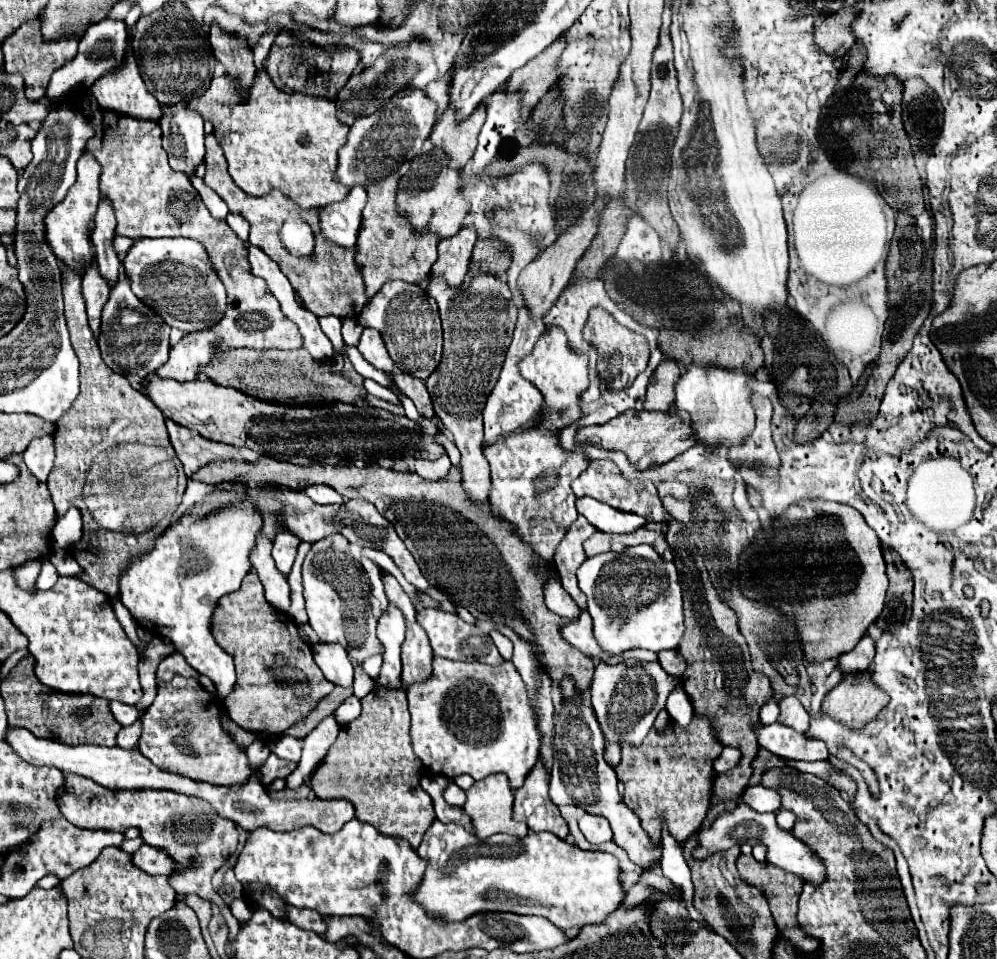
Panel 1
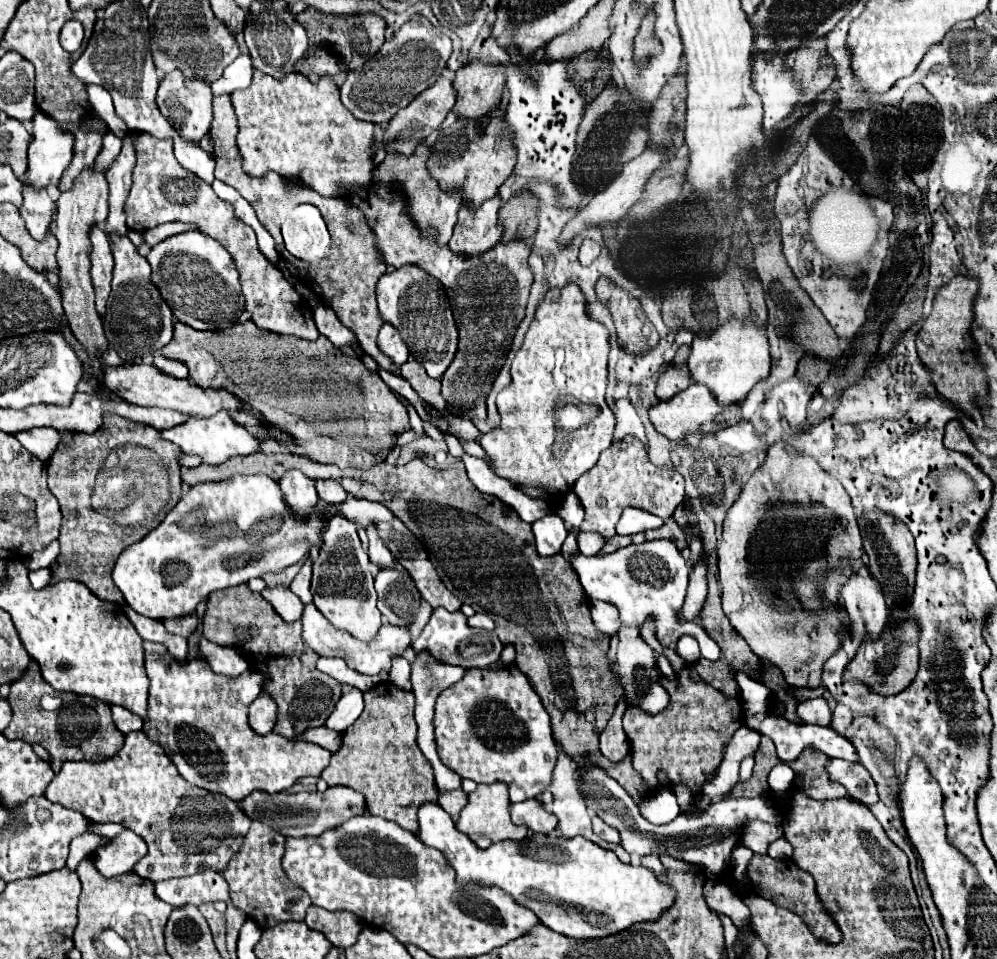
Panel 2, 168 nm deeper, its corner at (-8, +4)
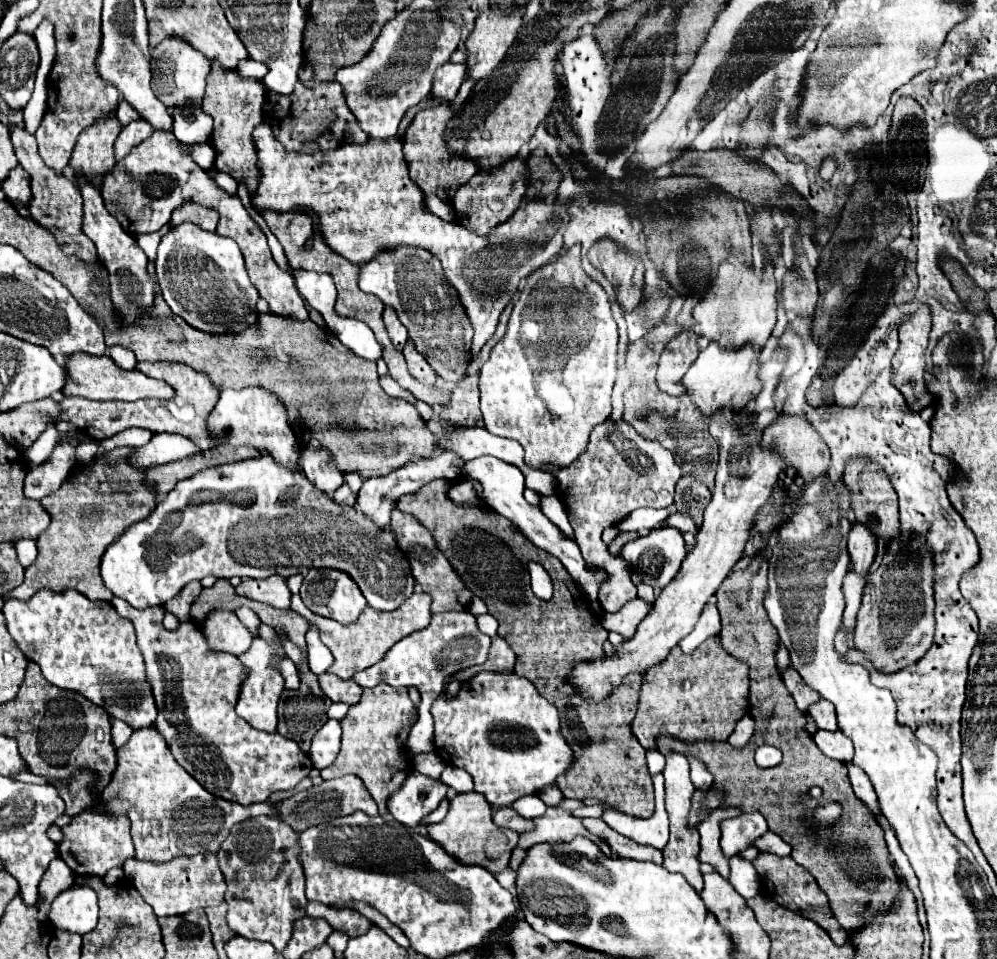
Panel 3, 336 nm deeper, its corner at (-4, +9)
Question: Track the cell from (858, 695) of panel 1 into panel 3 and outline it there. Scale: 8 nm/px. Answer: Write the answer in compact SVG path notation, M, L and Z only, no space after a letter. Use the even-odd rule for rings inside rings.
M900 536L900 540L892 542L892 548L882 558L882 564L876 572L868 576L868 584L864 588L862 606L858 610L856 630L854 630L854 646L860 650L878 672L894 674L900 668L916 664L932 646L934 638L934 576L932 576L932 560L920 536Z

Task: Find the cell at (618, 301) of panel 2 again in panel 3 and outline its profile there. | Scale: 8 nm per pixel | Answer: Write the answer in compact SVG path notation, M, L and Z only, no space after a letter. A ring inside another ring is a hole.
M600 240L594 244L588 258L614 286L622 312L632 312L640 304L644 292L644 266L640 258L620 252L610 240Z

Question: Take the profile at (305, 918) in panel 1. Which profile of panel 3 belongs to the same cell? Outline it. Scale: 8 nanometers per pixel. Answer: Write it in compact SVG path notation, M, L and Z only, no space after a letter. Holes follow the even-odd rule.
M310 902L306 906L306 914L312 918L324 918L334 930L348 934L348 938L362 936L372 926L372 922L366 916L362 916L358 910L352 908L334 908Z

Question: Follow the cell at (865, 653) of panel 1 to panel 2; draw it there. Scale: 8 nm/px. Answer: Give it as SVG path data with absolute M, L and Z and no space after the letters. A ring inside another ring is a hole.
M854 569L848 577L844 585L844 607L852 621L862 623L866 635L878 637L884 629L888 609L876 579L864 573L866 571Z

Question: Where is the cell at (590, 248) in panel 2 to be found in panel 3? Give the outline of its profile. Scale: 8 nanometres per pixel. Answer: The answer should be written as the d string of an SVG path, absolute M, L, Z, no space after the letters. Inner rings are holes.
M574 244L558 258L558 270L556 262L550 262L528 278L520 300L514 304L506 336L494 346L490 360L480 370L480 404L486 430L496 436L518 440L526 450L524 464L534 470L542 470L544 466L570 466L586 452L594 426L606 422L612 412L610 392L616 378L616 344L618 330L610 314L608 296L584 274L580 266L580 246Z

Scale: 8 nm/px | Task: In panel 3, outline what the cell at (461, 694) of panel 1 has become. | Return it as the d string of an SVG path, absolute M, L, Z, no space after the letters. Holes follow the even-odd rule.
M482 672L482 676L462 682L456 696L440 692L430 712L434 716L436 752L446 764L466 770L474 778L474 790L482 792L492 806L510 806L526 794L538 794L570 766L572 750L560 734L556 706L544 700L530 680L514 676L514 672Z

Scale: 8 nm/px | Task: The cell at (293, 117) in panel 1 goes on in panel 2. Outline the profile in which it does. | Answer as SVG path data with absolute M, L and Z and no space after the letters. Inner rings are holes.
M254 71L252 85L244 91L232 93L232 103L238 117L238 147L242 155L242 167L250 177L264 177L268 171L276 171L284 177L298 177L306 181L322 197L344 197L350 187L364 187L372 181L374 169L374 135L372 123L358 121L340 101L340 91L330 77L322 77L316 85L300 73L274 79L262 71Z

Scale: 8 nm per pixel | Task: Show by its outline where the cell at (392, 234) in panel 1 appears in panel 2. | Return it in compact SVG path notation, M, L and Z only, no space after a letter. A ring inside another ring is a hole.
M420 143L412 155L404 157L402 153L392 153L392 157L386 157L376 169L374 169L374 181L388 187L390 181L398 181L402 185L402 191L406 193L408 199L408 213L412 215L412 219L422 227L422 225L430 225L434 229L438 229L438 243L448 243L452 237L452 229L456 225L456 213L462 205L462 195L460 189L452 189L452 191L444 191L440 189L440 185L430 177L428 169L426 169L426 161L430 157L430 149Z

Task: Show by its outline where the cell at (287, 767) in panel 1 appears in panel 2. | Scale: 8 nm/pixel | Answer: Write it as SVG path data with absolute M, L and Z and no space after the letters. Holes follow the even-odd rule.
M188 647L186 661L176 661L166 653L144 653L150 679L146 735L166 749L180 775L232 801L242 801L254 791L288 791L300 777L320 777L330 761L330 753L320 745L290 741L278 733L256 735L248 725L248 707L260 695L264 675L244 671L240 677L212 673L200 647Z

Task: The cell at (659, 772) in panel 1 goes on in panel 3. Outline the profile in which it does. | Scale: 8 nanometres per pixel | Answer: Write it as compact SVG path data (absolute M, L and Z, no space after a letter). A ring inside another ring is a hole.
M712 636L692 654L684 654L678 646L668 658L644 672L640 686L640 702L632 730L646 750L656 750L660 732L668 732L682 742L724 742L734 730L734 722L748 712L748 666L734 660L720 648L720 638Z

